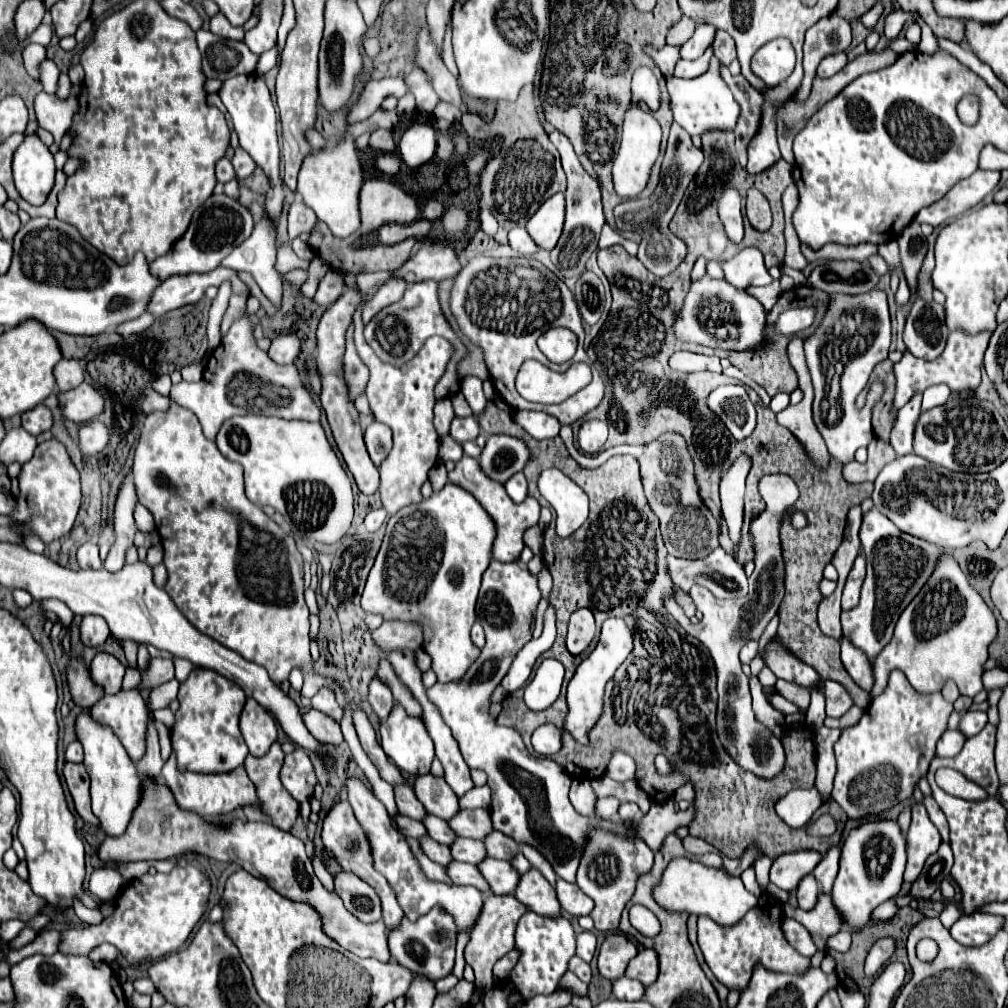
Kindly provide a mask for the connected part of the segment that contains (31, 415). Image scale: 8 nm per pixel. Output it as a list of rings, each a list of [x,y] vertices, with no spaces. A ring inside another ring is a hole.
[[[41,403],[29,411],[25,411],[21,415],[21,421],[23,421],[23,429],[29,431],[31,435],[39,435],[47,429],[51,429],[53,425],[53,417],[51,417],[51,411]]]

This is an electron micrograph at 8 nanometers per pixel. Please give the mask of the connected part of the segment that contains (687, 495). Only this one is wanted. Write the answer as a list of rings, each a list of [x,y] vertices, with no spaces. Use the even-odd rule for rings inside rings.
[[[663,433],[647,445],[623,445],[619,449],[619,453],[635,455],[635,459],[641,465],[643,487],[645,487],[651,509],[657,513],[657,517],[661,521],[661,533],[663,533],[665,547],[667,547],[669,555],[679,557],[679,559],[705,559],[711,551],[715,551],[719,547],[719,521],[713,517],[713,513],[709,511],[709,507],[703,503],[703,499],[699,495],[695,463],[689,455],[687,441],[683,435],[679,437],[679,433]]]

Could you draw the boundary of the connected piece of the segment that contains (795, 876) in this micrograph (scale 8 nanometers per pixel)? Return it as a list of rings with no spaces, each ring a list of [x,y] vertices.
[[[797,851],[791,855],[779,855],[771,865],[771,883],[779,889],[795,889],[805,875],[809,875],[823,855],[819,851]]]

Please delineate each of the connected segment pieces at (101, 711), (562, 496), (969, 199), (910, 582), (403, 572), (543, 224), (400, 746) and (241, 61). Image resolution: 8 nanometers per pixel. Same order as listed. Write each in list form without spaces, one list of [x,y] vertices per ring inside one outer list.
[[[119,689],[117,693],[105,695],[91,707],[91,715],[115,731],[135,763],[143,757],[147,707],[137,689]]]
[[[545,469],[539,477],[539,491],[557,513],[557,535],[567,537],[587,519],[587,495],[559,469]]]
[[[975,171],[971,177],[961,179],[959,183],[953,185],[951,191],[947,191],[939,201],[935,201],[929,207],[923,207],[915,221],[919,223],[929,223],[933,227],[945,223],[947,219],[953,219],[971,207],[979,205],[985,195],[989,195],[997,185],[999,185],[1001,173],[999,171]]]
[[[875,507],[863,515],[859,539],[867,559],[867,577],[861,589],[859,605],[851,611],[842,611],[841,625],[843,637],[851,639],[859,649],[863,649],[871,659],[875,659],[889,643],[899,615],[929,581],[931,573],[937,567],[935,561],[945,551],[937,545],[905,535]]]
[[[447,483],[441,491],[423,499],[419,505],[409,505],[389,519],[383,545],[369,573],[361,605],[367,613],[381,613],[385,619],[419,621],[425,631],[423,649],[433,659],[433,671],[439,683],[457,681],[465,675],[469,665],[479,657],[479,647],[469,639],[471,625],[475,623],[475,601],[481,585],[481,575],[491,563],[491,549],[497,537],[497,527],[491,515],[479,501],[465,489]]]
[[[555,193],[529,219],[527,231],[541,249],[551,251],[563,233],[563,223],[565,223],[565,195]]]
[[[395,703],[393,711],[389,713],[389,717],[381,723],[381,747],[385,751],[385,755],[405,773],[411,775],[423,775],[429,773],[431,763],[435,759],[435,749],[433,749],[433,741],[423,725],[423,721],[419,717],[411,717],[407,715],[407,711],[403,709],[401,703]]]
[[[197,31],[199,51],[203,55],[203,71],[209,79],[231,79],[241,73],[253,73],[257,55],[247,49],[243,41],[223,39],[211,31]]]

